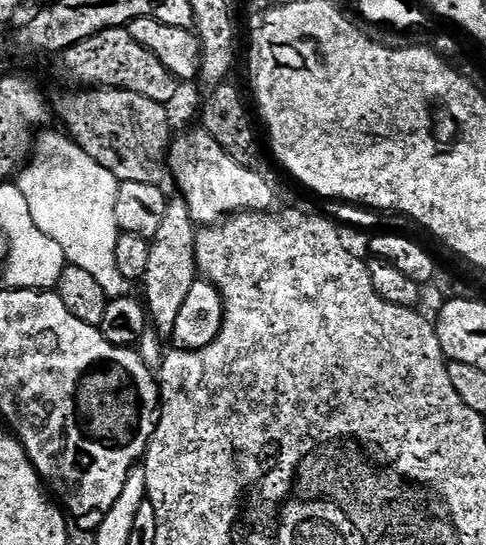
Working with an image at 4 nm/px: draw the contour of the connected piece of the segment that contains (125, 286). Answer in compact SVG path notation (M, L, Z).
M65 133L37 135L32 146L33 157L27 161L17 175L16 184L20 192L24 192L24 200L28 200L28 208L32 211L32 220L36 220L36 228L44 232L44 236L56 240L60 248L64 248L64 256L69 265L84 268L104 288L107 299L125 298L131 293L132 283L120 276L120 268L116 268L116 240L120 233L116 224L116 192L119 180L108 172L88 152L74 143Z

